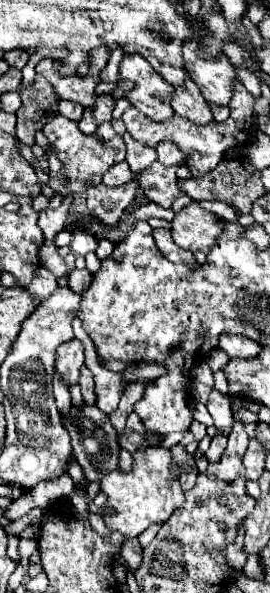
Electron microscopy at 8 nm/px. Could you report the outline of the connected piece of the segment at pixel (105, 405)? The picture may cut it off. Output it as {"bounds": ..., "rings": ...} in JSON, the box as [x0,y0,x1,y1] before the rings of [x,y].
{"bounds":[73,317,125,414],"rings":[[[78,317],[73,320],[73,330],[75,330],[75,338],[81,340],[81,344],[85,346],[85,366],[91,368],[91,372],[95,374],[95,394],[97,394],[97,408],[101,408],[105,414],[111,414],[111,410],[117,408],[119,398],[125,390],[125,378],[121,374],[109,372],[103,366],[99,366],[99,360],[95,356],[95,352],[91,352],[91,338],[87,336],[87,332],[83,330]]]}

